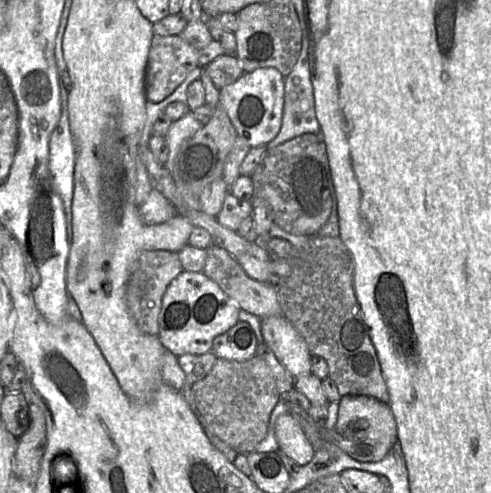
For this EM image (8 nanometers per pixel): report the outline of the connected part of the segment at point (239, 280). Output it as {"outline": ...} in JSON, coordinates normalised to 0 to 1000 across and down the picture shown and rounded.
{"outline":[[[430,495],[420,503],[413,552],[434,566],[462,598],[483,611],[491,627],[530,645],[574,639],[562,584],[548,572],[530,572],[511,564],[483,525],[458,503],[440,495]]]}

